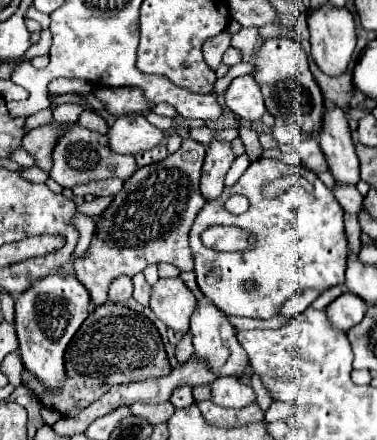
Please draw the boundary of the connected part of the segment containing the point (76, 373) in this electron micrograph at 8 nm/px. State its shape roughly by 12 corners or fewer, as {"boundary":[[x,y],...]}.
{"boundary":[[106,303],[66,349],[66,387],[44,407],[74,417],[122,377],[172,367],[154,323]]}

